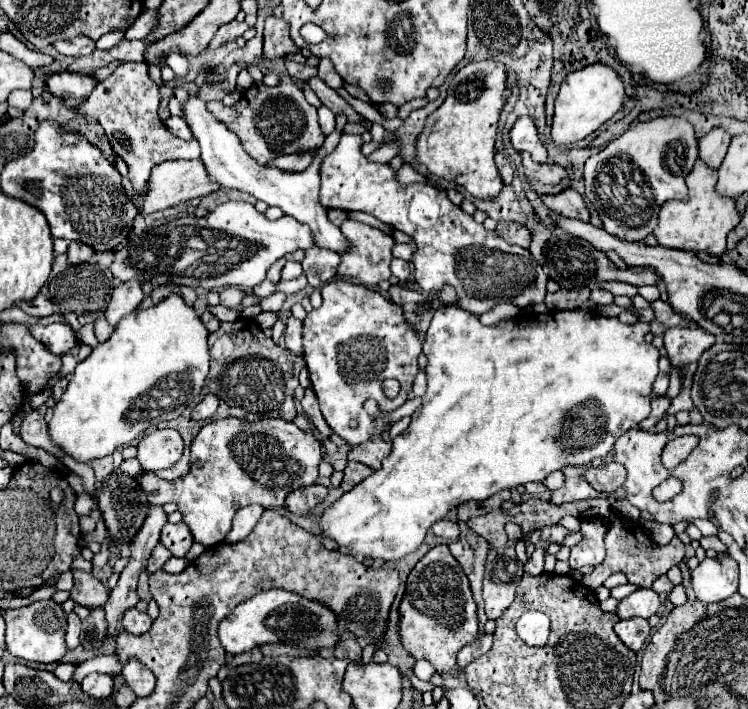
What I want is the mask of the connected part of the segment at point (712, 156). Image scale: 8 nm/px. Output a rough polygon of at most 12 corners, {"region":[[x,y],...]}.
{"region":[[712,128],[700,138],[700,160],[720,168],[730,134]]}

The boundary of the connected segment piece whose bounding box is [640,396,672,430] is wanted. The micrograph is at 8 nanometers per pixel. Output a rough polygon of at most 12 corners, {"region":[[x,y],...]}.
{"region":[[668,396],[652,398],[652,412],[640,422],[642,430],[654,428],[664,418],[670,402]]}

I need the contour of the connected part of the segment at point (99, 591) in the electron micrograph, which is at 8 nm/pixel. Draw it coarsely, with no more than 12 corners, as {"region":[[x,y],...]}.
{"region":[[72,570],[70,598],[76,604],[104,606],[108,590],[92,574]]}

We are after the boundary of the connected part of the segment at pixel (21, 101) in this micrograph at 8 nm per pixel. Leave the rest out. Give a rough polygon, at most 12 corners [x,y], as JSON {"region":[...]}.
{"region":[[14,90],[8,104],[20,110],[30,106],[30,90]]}

